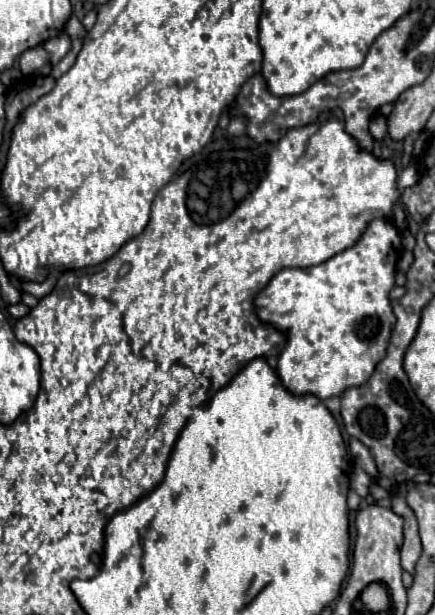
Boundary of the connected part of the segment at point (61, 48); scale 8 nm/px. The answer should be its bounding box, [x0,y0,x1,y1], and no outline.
[44,32,70,66]

